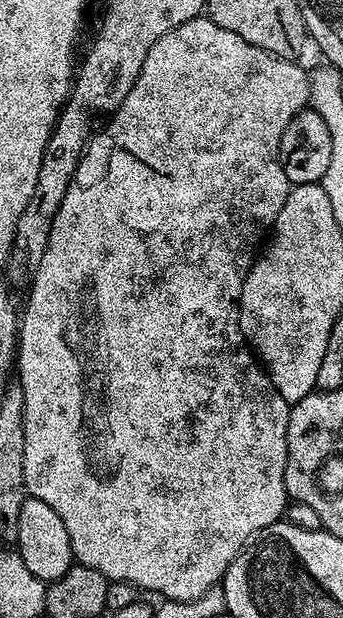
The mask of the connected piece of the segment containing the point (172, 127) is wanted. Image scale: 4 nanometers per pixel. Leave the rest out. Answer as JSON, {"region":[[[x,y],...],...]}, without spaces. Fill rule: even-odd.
{"region":[[[200,16],[200,17],[198,17],[198,18],[194,18],[194,19],[193,19],[193,20],[189,20],[189,21],[188,21],[188,22],[186,22],[186,23],[185,23],[185,24],[181,24],[181,25],[180,25],[180,26],[178,26],[178,27],[177,27],[177,28],[173,28],[173,29],[172,29],[172,30],[170,30],[170,31],[169,31],[169,32],[165,32],[165,36],[161,36],[161,40],[157,40],[157,44],[153,44],[153,48],[149,48],[149,56],[145,56],[145,64],[141,64],[141,72],[140,72],[140,73],[139,73],[139,75],[138,75],[138,76],[137,76],[137,80],[136,80],[136,81],[135,81],[135,83],[134,83],[134,84],[133,84],[133,88],[132,88],[132,89],[131,89],[131,91],[130,91],[130,92],[129,92],[129,96],[125,96],[125,100],[124,100],[124,101],[123,101],[123,103],[122,103],[122,104],[120,104],[120,106],[119,106],[119,107],[118,107],[118,108],[117,108],[117,109],[115,109],[115,113],[114,113],[114,114],[112,114],[112,115],[110,115],[110,118],[109,118],[109,121],[108,121],[108,122],[111,122],[111,123],[109,123],[109,124],[108,124],[108,126],[107,126],[107,127],[105,127],[105,128],[104,128],[104,130],[103,130],[103,131],[101,131],[101,132],[100,132],[100,134],[99,134],[99,131],[98,131],[98,133],[96,133],[96,134],[95,134],[95,135],[94,135],[94,137],[92,137],[92,138],[91,138],[91,139],[90,139],[90,141],[88,141],[88,144],[87,144],[87,149],[86,149],[86,150],[84,150],[84,151],[83,151],[83,157],[82,157],[82,158],[80,158],[80,159],[79,159],[79,167],[78,167],[78,168],[77,168],[77,172],[76,172],[76,173],[75,173],[75,175],[74,175],[74,176],[73,176],[73,180],[72,180],[72,181],[71,181],[71,183],[70,183],[70,184],[69,184],[69,188],[68,188],[68,189],[67,189],[67,191],[66,191],[66,192],[65,192],[65,200],[61,200],[61,208],[57,208],[57,216],[56,216],[56,217],[55,217],[55,219],[54,219],[54,220],[53,220],[53,228],[52,228],[52,229],[51,229],[51,231],[50,231],[50,232],[49,232],[49,244],[48,244],[48,245],[47,245],[47,247],[46,247],[46,248],[45,248],[45,256],[41,256],[41,264],[40,264],[40,265],[39,265],[39,267],[38,267],[38,268],[37,268],[37,272],[36,272],[36,273],[35,273],[35,276],[34,276],[34,278],[32,278],[32,279],[31,279],[31,285],[30,285],[30,287],[29,287],[29,293],[31,293],[31,295],[29,295],[29,296],[28,296],[28,298],[27,298],[27,307],[25,307],[25,308],[24,308],[24,307],[22,307],[22,310],[21,310],[21,321],[20,321],[20,324],[19,324],[19,348],[18,348],[18,351],[17,351],[17,381],[18,381],[18,384],[19,384],[19,386],[20,386],[20,387],[21,387],[21,389],[22,389],[22,390],[23,390],[23,399],[24,399],[24,400],[25,400],[25,408],[24,408],[24,409],[23,409],[23,415],[24,415],[24,416],[25,416],[25,488],[26,488],[26,489],[27,489],[27,492],[28,492],[28,495],[30,495],[30,497],[32,497],[32,498],[36,498],[36,499],[37,499],[37,500],[45,500],[45,504],[49,504],[49,508],[53,508],[53,512],[57,512],[57,516],[61,516],[61,524],[65,524],[65,532],[69,532],[69,544],[70,544],[70,545],[71,545],[71,552],[72,552],[72,555],[73,555],[73,558],[74,558],[74,561],[75,561],[75,562],[76,562],[76,563],[78,563],[78,565],[80,565],[80,566],[88,566],[88,567],[89,567],[89,568],[97,568],[97,572],[101,572],[101,576],[105,576],[105,577],[106,577],[106,578],[107,578],[107,579],[108,579],[108,580],[110,580],[110,581],[112,581],[112,582],[131,582],[131,583],[133,583],[133,584],[134,584],[134,585],[135,585],[135,587],[136,587],[136,588],[138,588],[138,589],[139,589],[139,590],[140,590],[140,591],[143,591],[143,590],[152,590],[152,592],[153,592],[153,593],[155,593],[155,594],[160,594],[160,595],[159,595],[159,596],[158,596],[158,597],[159,597],[159,598],[160,598],[160,599],[163,599],[163,600],[166,600],[166,601],[169,601],[169,602],[180,602],[180,601],[181,601],[181,600],[197,600],[197,596],[201,596],[201,592],[209,592],[209,588],[213,588],[213,587],[214,587],[214,586],[217,586],[217,585],[220,585],[220,583],[222,583],[222,581],[223,581],[223,573],[224,573],[224,572],[225,572],[225,571],[226,571],[226,570],[227,570],[227,569],[228,569],[228,568],[229,568],[229,564],[230,564],[230,563],[231,563],[231,561],[232,561],[232,560],[233,560],[233,559],[235,559],[235,558],[236,558],[236,557],[237,557],[237,555],[238,555],[238,554],[239,554],[239,553],[241,553],[241,551],[242,551],[242,550],[243,550],[243,548],[244,548],[244,546],[246,546],[246,545],[248,545],[248,543],[250,543],[250,542],[251,542],[251,541],[252,541],[252,539],[254,539],[254,538],[255,538],[255,537],[256,537],[256,536],[257,536],[257,535],[258,535],[258,534],[259,534],[259,533],[260,533],[260,532],[262,532],[262,531],[263,531],[263,530],[264,530],[264,529],[265,529],[265,528],[269,528],[269,527],[270,527],[270,526],[271,526],[271,525],[272,525],[272,524],[274,524],[274,523],[275,523],[275,522],[278,522],[278,521],[280,521],[280,519],[282,519],[282,518],[283,518],[283,517],[284,517],[284,514],[285,514],[285,511],[286,511],[286,509],[287,509],[287,507],[288,507],[288,505],[289,505],[289,499],[288,499],[288,497],[287,497],[287,493],[286,493],[286,492],[285,492],[285,464],[286,464],[286,463],[287,463],[287,429],[288,429],[288,428],[289,428],[289,412],[290,412],[290,411],[291,411],[291,406],[290,406],[290,405],[289,405],[289,403],[288,403],[288,402],[287,402],[287,401],[285,401],[285,400],[284,400],[284,399],[283,399],[283,397],[282,397],[282,396],[281,396],[281,392],[277,392],[277,388],[273,388],[273,384],[272,384],[272,383],[271,383],[271,378],[270,378],[270,376],[269,376],[269,375],[267,375],[267,372],[266,372],[266,370],[264,370],[264,369],[263,369],[263,367],[262,367],[262,365],[260,365],[260,363],[259,363],[259,362],[258,362],[258,361],[257,361],[257,358],[256,358],[256,355],[255,355],[255,354],[254,354],[254,353],[253,353],[253,351],[252,351],[252,349],[251,349],[251,347],[250,347],[250,346],[248,346],[248,345],[247,345],[247,340],[246,340],[246,338],[244,338],[244,336],[243,336],[243,333],[242,333],[242,332],[240,332],[240,330],[239,330],[239,297],[240,297],[240,296],[241,296],[241,288],[242,288],[242,287],[243,287],[243,285],[244,285],[244,284],[245,284],[245,276],[246,276],[246,275],[247,275],[247,274],[248,274],[248,272],[249,272],[249,271],[250,271],[250,270],[251,270],[251,266],[252,266],[252,265],[253,265],[253,263],[254,263],[254,262],[255,262],[255,260],[256,260],[256,257],[257,257],[257,251],[258,251],[258,250],[259,250],[259,249],[260,249],[260,246],[261,246],[261,243],[262,243],[262,242],[263,242],[263,241],[264,241],[264,238],[265,238],[265,235],[266,235],[266,234],[267,234],[267,233],[268,233],[268,231],[270,231],[270,230],[271,230],[271,229],[272,229],[272,227],[274,227],[274,225],[275,225],[275,221],[276,221],[276,220],[277,220],[277,216],[278,216],[278,215],[279,215],[279,213],[280,213],[280,212],[281,212],[281,208],[282,208],[282,207],[283,207],[283,205],[284,205],[284,204],[285,204],[285,200],[286,200],[286,199],[287,199],[287,197],[288,197],[288,196],[289,196],[289,192],[290,192],[290,191],[291,191],[291,188],[292,188],[292,185],[293,185],[293,184],[292,184],[292,182],[291,182],[291,181],[290,181],[290,180],[288,180],[288,179],[287,179],[287,177],[286,177],[286,176],[285,176],[285,172],[284,172],[284,171],[283,171],[283,162],[282,162],[282,160],[280,160],[280,158],[279,158],[279,149],[280,149],[280,148],[281,148],[281,136],[285,136],[285,128],[289,128],[289,120],[293,120],[293,116],[297,116],[297,112],[301,112],[301,111],[302,111],[302,110],[306,110],[306,109],[308,109],[308,106],[309,106],[309,80],[308,80],[308,79],[307,79],[307,75],[308,75],[308,71],[307,71],[307,70],[306,70],[306,69],[304,69],[304,70],[302,70],[302,68],[301,68],[301,67],[299,67],[299,66],[298,66],[298,65],[299,65],[299,64],[300,64],[300,63],[299,63],[299,62],[298,62],[298,61],[295,61],[295,60],[292,60],[292,59],[290,59],[290,58],[279,58],[279,57],[278,57],[278,56],[276,56],[276,55],[275,55],[275,54],[270,54],[270,53],[269,53],[269,52],[265,52],[265,51],[264,51],[264,50],[262,50],[262,49],[261,49],[261,48],[257,48],[257,47],[256,47],[256,46],[254,46],[254,45],[253,45],[253,44],[245,44],[245,40],[241,40],[241,36],[236,36],[236,35],[235,35],[235,34],[234,34],[234,32],[225,32],[225,28],[221,28],[221,27],[220,27],[220,26],[218,26],[218,25],[217,25],[217,24],[213,24],[213,20],[212,20],[212,19],[211,19],[211,18],[208,18],[208,17],[206,17],[206,16]]]}

